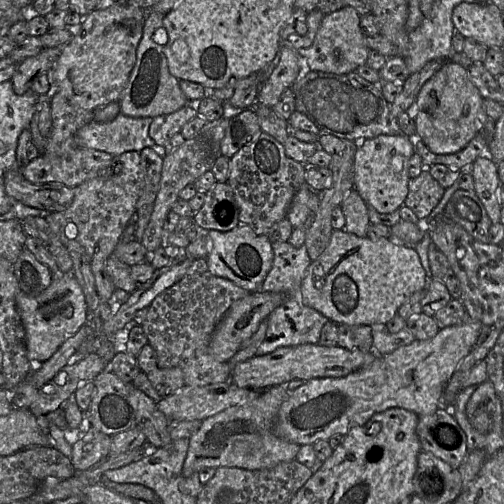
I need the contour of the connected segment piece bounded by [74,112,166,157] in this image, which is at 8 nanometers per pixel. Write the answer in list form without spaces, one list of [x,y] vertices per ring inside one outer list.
[[[119,113],[110,122],[90,122],[75,134],[77,147],[100,150],[118,156],[128,151],[138,151],[151,147],[165,156],[164,147],[155,144],[149,136],[151,117],[129,117]]]

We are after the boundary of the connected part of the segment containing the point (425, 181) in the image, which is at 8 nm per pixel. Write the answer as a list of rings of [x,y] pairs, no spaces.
[[[424,168],[418,177],[410,178],[404,205],[410,208],[419,220],[425,221],[439,204],[445,190],[432,177],[429,168]]]

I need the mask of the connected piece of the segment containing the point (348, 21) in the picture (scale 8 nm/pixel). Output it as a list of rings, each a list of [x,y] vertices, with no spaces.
[[[350,6],[324,15],[312,45],[309,48],[298,49],[297,53],[307,60],[313,71],[342,75],[366,65],[371,50],[366,44],[366,37],[361,32],[360,18],[361,15]]]

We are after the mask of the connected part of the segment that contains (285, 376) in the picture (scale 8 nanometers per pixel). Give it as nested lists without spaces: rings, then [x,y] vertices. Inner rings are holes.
[[[318,343],[279,347],[269,354],[255,355],[235,365],[231,371],[230,382],[241,388],[270,388],[296,379],[308,381],[323,377],[340,378],[369,366],[377,356],[379,355],[374,351],[362,352]]]

